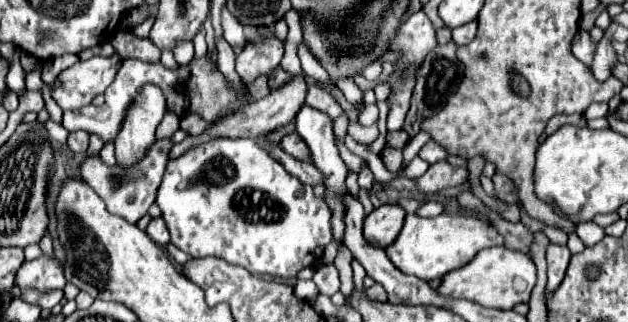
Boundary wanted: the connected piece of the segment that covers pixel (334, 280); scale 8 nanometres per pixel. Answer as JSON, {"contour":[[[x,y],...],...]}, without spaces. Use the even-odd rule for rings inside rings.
{"contour":[[[325,265],[325,267],[319,267],[315,269],[315,275],[313,275],[313,281],[317,285],[317,289],[323,293],[323,295],[333,295],[339,291],[339,273],[335,269],[335,265]]]}

